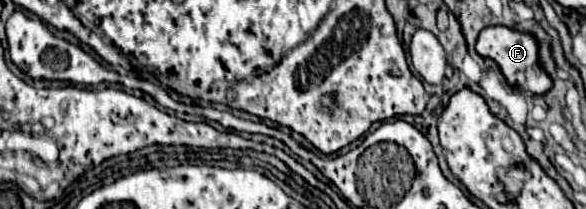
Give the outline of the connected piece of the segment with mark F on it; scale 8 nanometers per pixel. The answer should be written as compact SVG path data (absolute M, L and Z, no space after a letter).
M486 26L480 32L478 42L476 42L478 54L486 56L486 58L492 58L500 66L502 74L506 76L506 80L510 84L520 86L522 90L530 90L532 94L546 94L552 88L552 78L546 74L546 70L540 64L538 48L540 48L538 38L534 38L528 32L512 30L508 26Z

